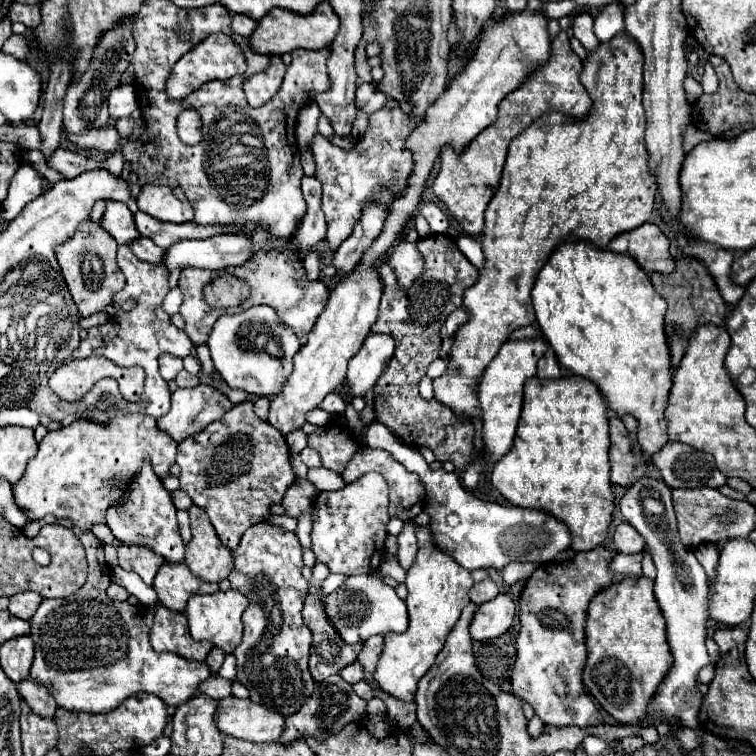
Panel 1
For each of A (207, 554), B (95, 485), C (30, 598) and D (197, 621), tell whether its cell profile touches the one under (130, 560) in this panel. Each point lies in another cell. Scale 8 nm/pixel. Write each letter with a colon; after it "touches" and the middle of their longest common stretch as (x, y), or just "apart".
A: apart
B: apart
C: apart
D: apart

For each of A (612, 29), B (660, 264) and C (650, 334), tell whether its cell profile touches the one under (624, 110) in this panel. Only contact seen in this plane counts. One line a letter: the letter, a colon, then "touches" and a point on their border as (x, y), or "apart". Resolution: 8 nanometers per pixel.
A: touches (612, 37)
B: touches (625, 232)
C: touches (546, 262)

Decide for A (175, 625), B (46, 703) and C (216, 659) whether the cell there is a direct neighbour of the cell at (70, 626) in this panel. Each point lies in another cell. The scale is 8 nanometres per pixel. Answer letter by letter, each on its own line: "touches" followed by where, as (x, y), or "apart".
A: touches (168, 651)
B: touches (46, 688)
C: touches (208, 667)

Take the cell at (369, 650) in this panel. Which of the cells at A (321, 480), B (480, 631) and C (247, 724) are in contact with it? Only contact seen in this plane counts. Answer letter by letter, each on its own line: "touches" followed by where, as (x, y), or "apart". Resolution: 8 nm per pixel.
A: apart
B: apart
C: apart

